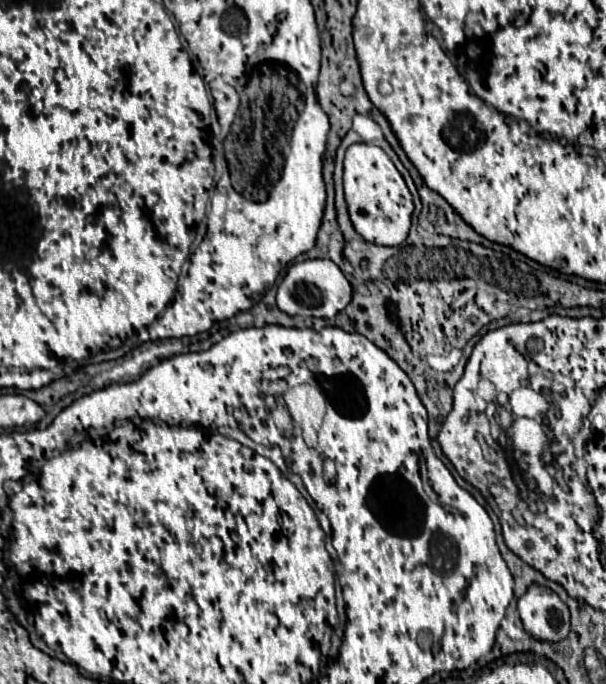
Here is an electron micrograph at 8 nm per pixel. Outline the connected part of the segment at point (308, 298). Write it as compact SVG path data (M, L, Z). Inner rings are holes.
M304 260L290 266L276 294L278 308L288 316L318 316L318 318L334 318L348 306L350 298L352 298L350 282L344 278L340 268L330 260Z

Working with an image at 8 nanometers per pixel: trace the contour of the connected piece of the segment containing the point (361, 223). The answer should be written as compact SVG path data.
M352 144L344 158L344 198L354 230L372 244L400 246L410 230L414 212L408 186L386 152L374 144Z

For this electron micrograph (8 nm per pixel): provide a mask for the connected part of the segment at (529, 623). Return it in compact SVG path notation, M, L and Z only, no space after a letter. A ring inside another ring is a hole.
M530 586L518 600L524 630L542 642L560 642L570 632L568 606L546 586Z

